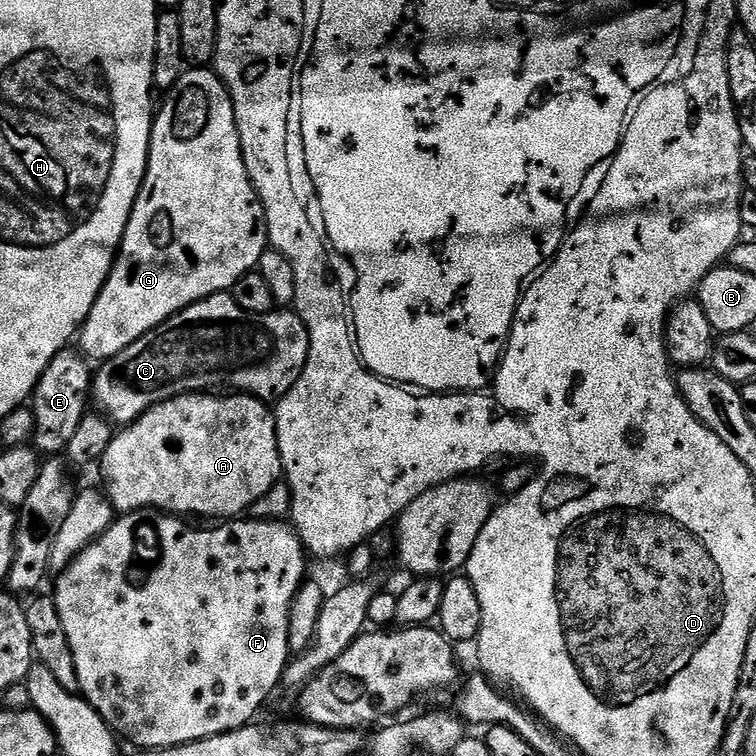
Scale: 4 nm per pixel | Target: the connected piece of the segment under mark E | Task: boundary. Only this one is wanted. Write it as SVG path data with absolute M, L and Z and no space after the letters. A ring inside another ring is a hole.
M67 348L60 351L41 374L30 397L32 446L39 455L56 456L63 453L71 436L78 430L78 423L86 415L88 393L91 391L92 370L88 367L89 363L75 349Z

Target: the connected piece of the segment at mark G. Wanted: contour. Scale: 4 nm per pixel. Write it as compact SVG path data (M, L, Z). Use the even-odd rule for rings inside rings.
M192 66L181 71L178 82L172 88L167 89L165 96L168 97L165 98L161 108L159 105L152 122L152 137L148 147L148 169L144 175L138 198L132 207L124 236L120 239L116 261L112 263L110 274L106 278L90 314L78 329L79 351L92 362L94 360L96 360L95 362L112 360L122 350L126 350L126 346L138 342L138 338L142 338L142 334L152 332L162 322L166 322L171 316L190 307L194 302L204 300L207 296L213 296L219 292L228 292L234 286L234 282L238 282L238 278L242 278L247 272L253 271L259 265L262 254L269 247L268 223L264 220L264 207L250 182L248 171L244 165L234 106L224 81L216 75L211 67Z

